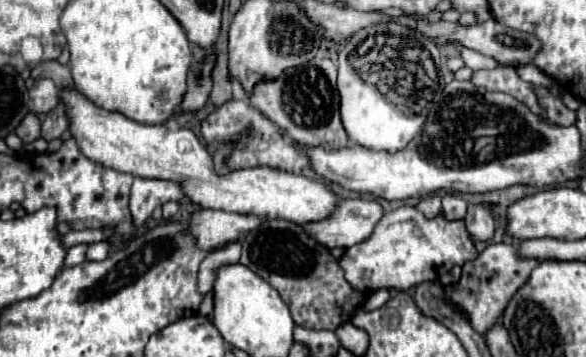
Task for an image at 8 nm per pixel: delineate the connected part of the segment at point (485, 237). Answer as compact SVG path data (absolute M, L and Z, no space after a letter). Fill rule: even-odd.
M471 205L465 215L465 227L471 241L489 241L495 233L495 219L489 205Z

